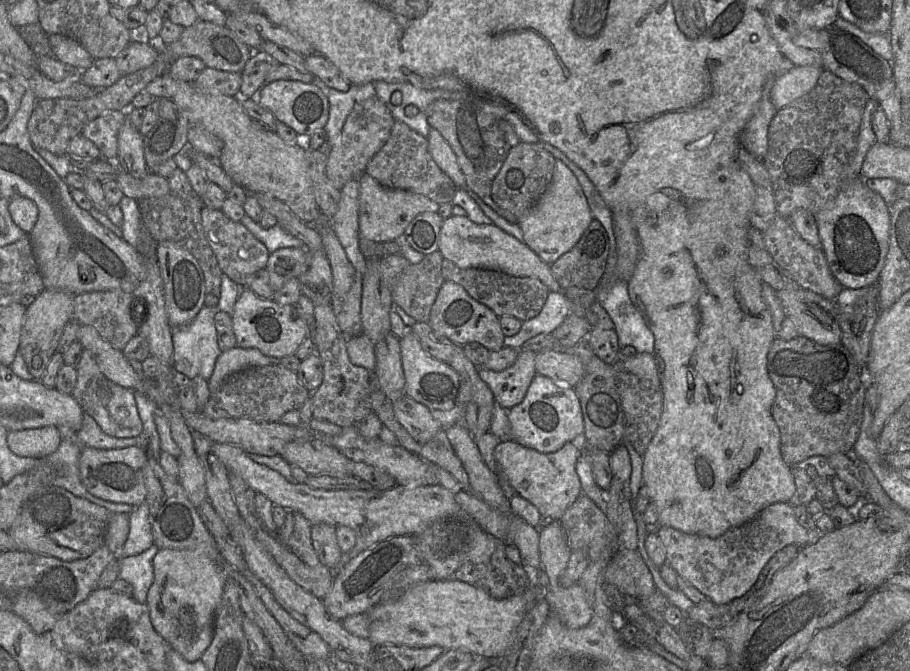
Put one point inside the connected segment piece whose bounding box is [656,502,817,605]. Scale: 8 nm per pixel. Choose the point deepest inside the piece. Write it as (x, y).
(724, 568)

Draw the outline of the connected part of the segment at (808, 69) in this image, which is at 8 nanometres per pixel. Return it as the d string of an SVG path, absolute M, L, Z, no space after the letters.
M793 66L780 75L771 89L770 100L779 111L811 91L824 71L819 66Z

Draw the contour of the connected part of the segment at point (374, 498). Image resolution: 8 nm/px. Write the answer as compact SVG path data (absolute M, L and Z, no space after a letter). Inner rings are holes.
M193 431L193 441L200 460L202 455L213 453L226 466L229 476L235 474L242 477L256 493L265 495L274 506L300 513L312 525L328 524L336 528L347 526L353 529L357 536L356 545L342 554L340 562L333 570L334 575L360 553L383 541L403 535L419 535L442 518L466 514L456 502L455 494L438 484L414 488L397 485L390 490L314 489L305 484L289 483L278 472L254 462L239 447L215 442L197 431Z

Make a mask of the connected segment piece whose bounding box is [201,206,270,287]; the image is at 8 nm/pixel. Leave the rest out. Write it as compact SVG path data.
M204 206L201 210L204 235L211 246L223 274L241 287L246 286L247 278L256 271L266 267L268 252L266 246L259 241L243 224L229 219L222 210Z

